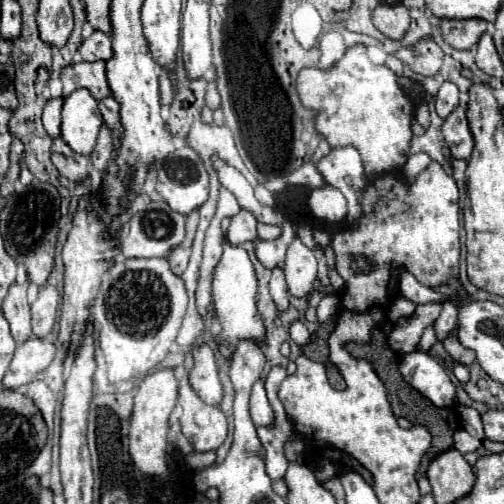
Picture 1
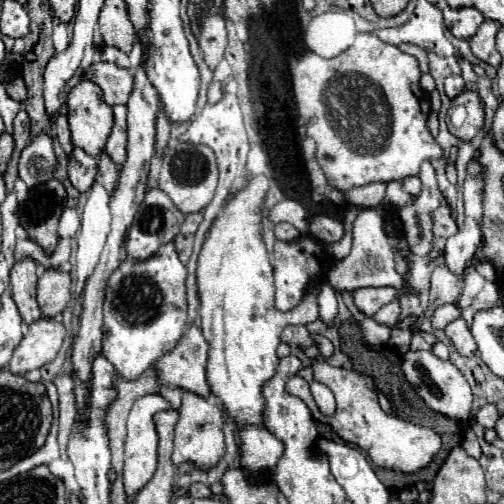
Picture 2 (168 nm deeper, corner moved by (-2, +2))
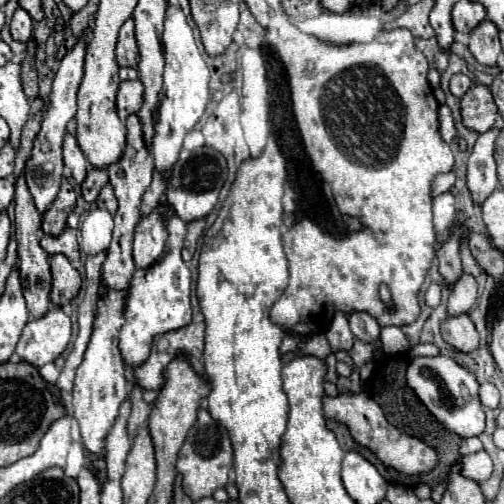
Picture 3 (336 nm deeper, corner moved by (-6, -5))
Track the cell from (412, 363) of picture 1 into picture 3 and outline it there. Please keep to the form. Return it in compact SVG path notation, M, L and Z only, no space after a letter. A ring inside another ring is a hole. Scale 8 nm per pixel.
M436 355L436 357L418 357L412 359L406 371L408 387L420 397L420 401L428 407L428 411L452 433L460 435L462 439L480 435L486 427L486 417L482 411L482 403L478 399L478 381L476 377L460 367L452 357Z

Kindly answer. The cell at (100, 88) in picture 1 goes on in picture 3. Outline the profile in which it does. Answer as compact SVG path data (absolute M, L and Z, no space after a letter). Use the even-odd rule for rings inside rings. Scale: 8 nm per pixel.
M140 79L122 81L120 89L118 89L118 99L116 99L118 117L126 119L128 115L138 113L142 103L144 103L144 85L142 85L142 81Z

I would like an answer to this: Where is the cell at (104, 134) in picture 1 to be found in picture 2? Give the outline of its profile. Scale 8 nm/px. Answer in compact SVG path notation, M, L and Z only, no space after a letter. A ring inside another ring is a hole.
M102 152L100 158L98 158L98 176L96 176L96 182L100 182L108 192L112 192L116 180L118 180L118 168L116 168L116 164L112 162L112 158L106 152Z

